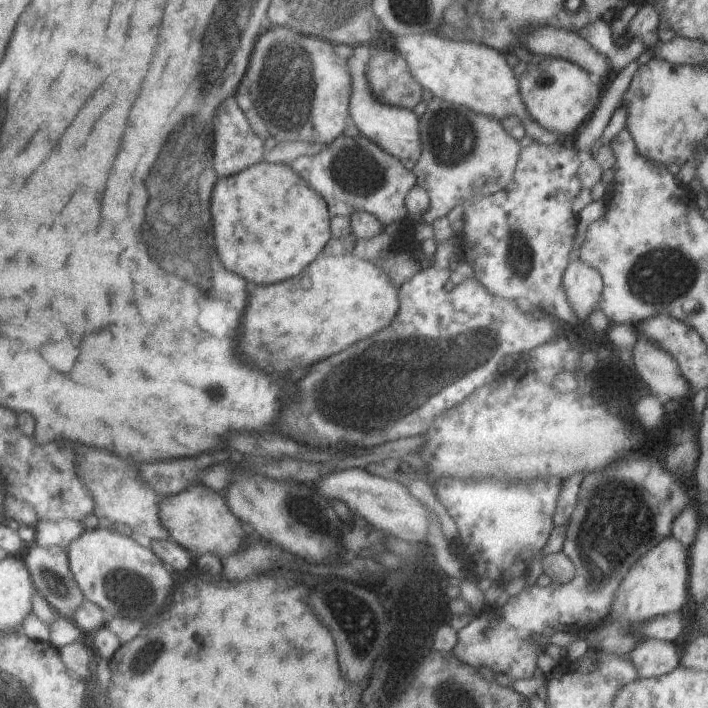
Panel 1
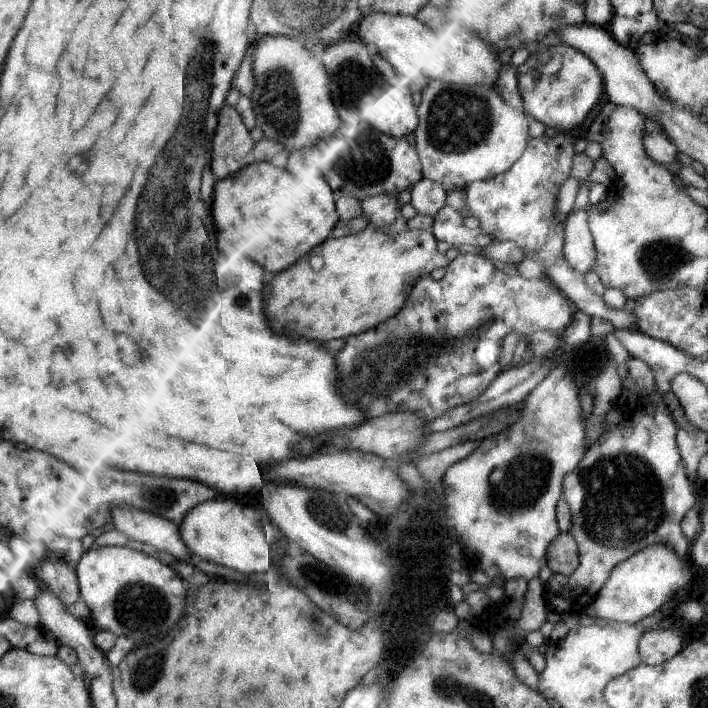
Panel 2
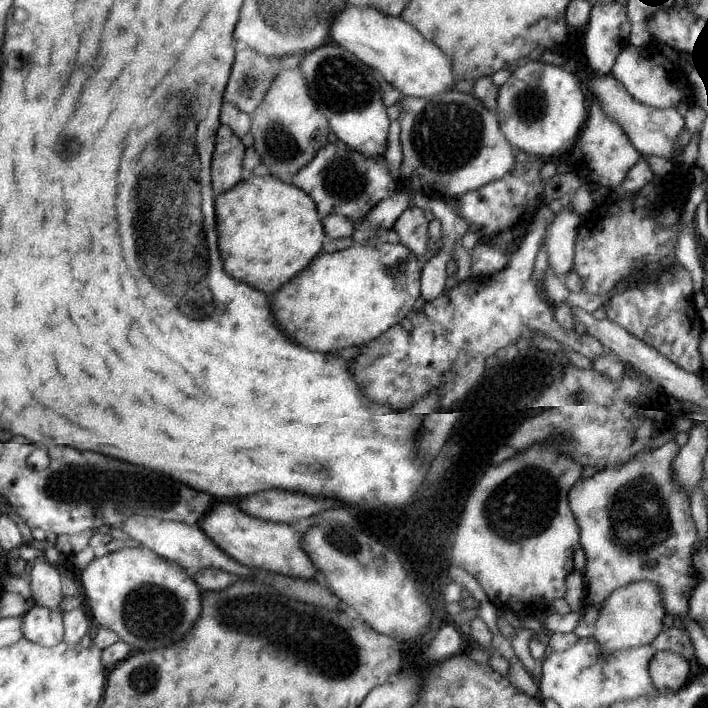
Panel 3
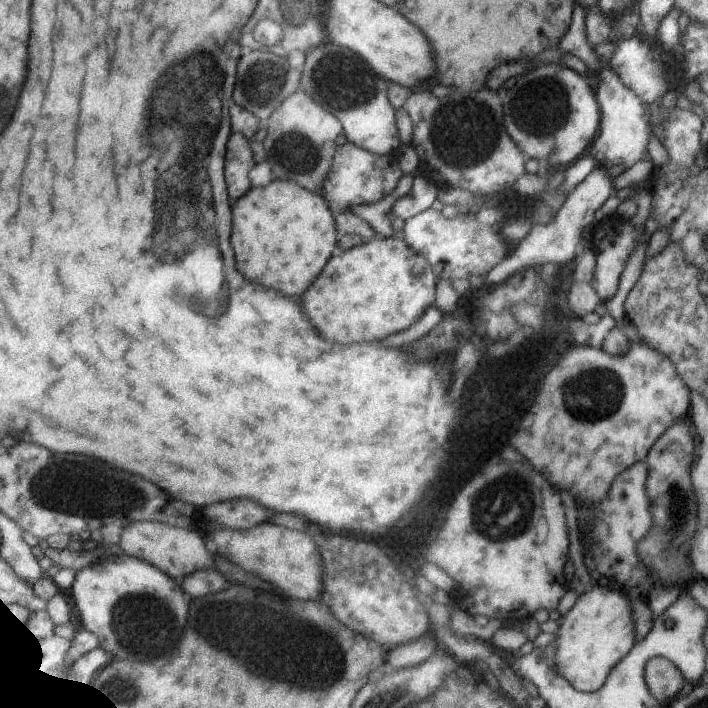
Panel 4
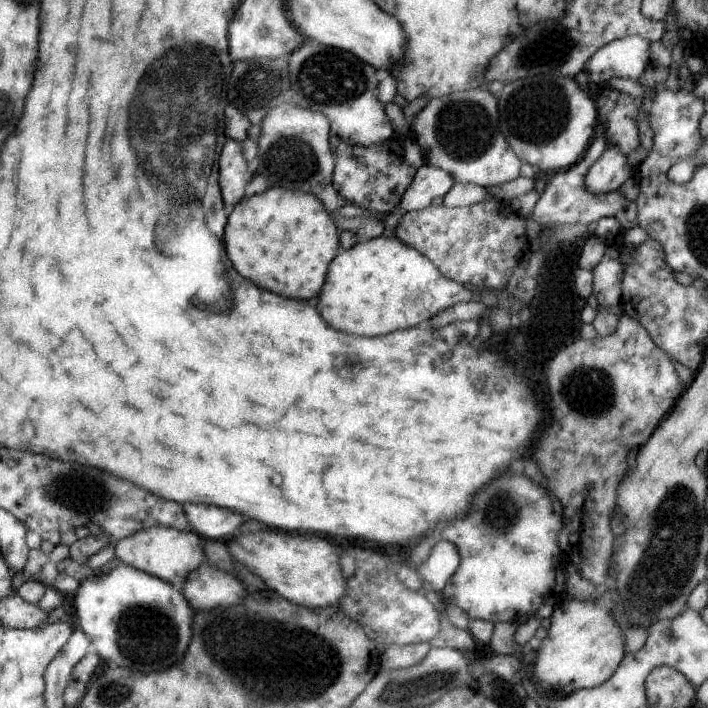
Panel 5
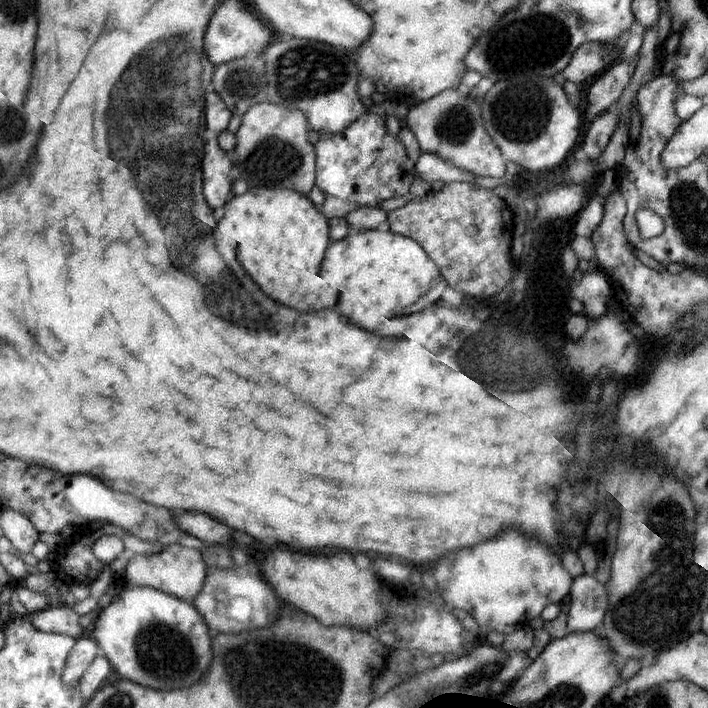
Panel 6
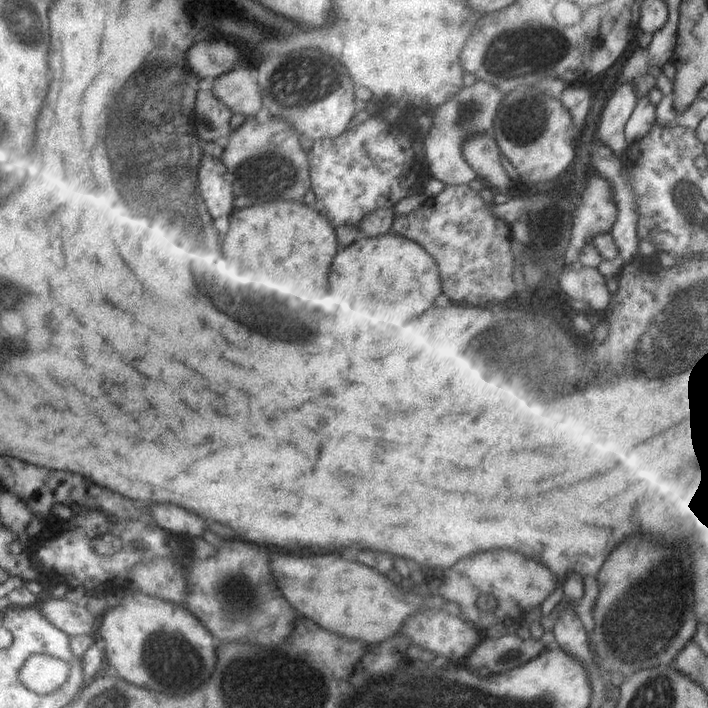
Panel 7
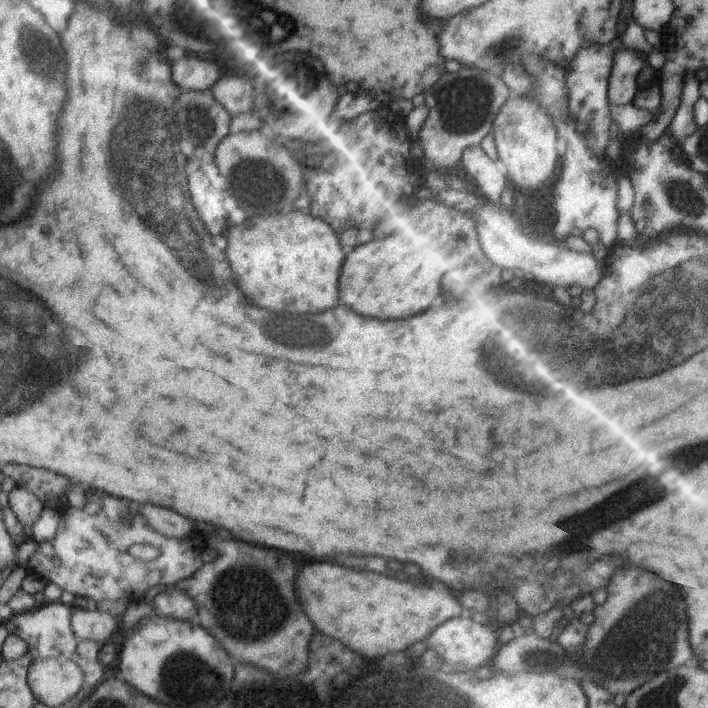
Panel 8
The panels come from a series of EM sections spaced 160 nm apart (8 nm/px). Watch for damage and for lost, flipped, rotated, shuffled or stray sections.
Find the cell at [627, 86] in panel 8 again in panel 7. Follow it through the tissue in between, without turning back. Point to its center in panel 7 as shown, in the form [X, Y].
[609, 132]

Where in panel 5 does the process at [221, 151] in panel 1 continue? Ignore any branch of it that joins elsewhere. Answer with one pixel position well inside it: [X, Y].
[236, 176]

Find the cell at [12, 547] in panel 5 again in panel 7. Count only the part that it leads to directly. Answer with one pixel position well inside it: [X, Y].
[16, 514]

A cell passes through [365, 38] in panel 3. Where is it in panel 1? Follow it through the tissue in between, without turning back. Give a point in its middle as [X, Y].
[463, 72]

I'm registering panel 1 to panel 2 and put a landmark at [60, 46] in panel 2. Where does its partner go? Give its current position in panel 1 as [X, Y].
[63, 28]

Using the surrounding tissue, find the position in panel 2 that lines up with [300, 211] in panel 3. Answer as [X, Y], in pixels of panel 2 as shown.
[315, 192]

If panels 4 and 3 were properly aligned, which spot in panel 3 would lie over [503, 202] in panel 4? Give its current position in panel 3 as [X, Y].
[490, 202]

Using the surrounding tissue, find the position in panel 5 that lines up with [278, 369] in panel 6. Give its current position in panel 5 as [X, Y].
[267, 361]

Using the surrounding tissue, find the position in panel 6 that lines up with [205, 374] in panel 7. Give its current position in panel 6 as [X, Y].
[210, 379]

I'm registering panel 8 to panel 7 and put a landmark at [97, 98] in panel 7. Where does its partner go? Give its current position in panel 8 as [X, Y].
[98, 102]

